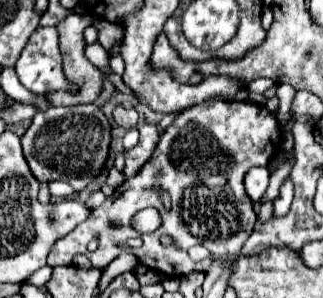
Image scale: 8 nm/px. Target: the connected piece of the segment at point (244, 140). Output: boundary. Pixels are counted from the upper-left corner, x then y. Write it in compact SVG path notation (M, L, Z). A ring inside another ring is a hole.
M208 100L208 102L202 102L198 106L192 106L192 108L186 108L166 130L164 134L160 136L156 148L154 148L154 154L150 156L150 160L142 166L142 170L126 180L122 186L118 186L114 190L114 196L108 200L102 202L102 206L98 206L96 210L92 210L92 214L88 216L86 222L82 222L80 226L76 226L70 234L62 236L54 248L50 250L48 254L48 266L68 266L74 258L74 254L84 254L88 256L88 260L92 262L94 268L106 268L124 248L122 244L128 240L128 238L136 238L138 232L134 232L130 228L130 218L142 210L142 208L148 208L148 206L154 206L160 210L160 216L162 216L162 226L152 232L152 234L142 234L142 242L144 246L142 248L130 248L128 252L132 252L144 266L148 266L150 270L156 270L168 278L176 276L184 276L184 274L190 274L190 272L206 272L210 268L210 264L214 262L214 258L224 258L224 256L236 256L240 254L242 250L242 244L246 242L246 238L250 236L250 230L254 228L254 222L256 222L256 214L254 214L254 208L252 208L252 202L244 190L244 174L248 168L252 166L268 166L268 162L272 160L272 156L278 152L278 146L280 146L280 126L278 126L278 120L274 118L274 114L264 108L264 106L256 106L256 104L246 104L246 102L218 102L218 100ZM152 188L164 188L170 192L172 196L172 208L166 210L160 202L160 198L156 194L152 194ZM162 234L170 234L176 242L176 246L172 248L164 248L160 244L160 236ZM98 236L100 244L98 244L98 250L96 252L88 252L88 242ZM194 244L202 244L210 250L210 258L202 260L202 262L192 262L186 254L186 250Z

